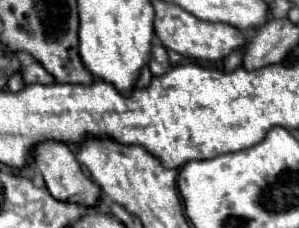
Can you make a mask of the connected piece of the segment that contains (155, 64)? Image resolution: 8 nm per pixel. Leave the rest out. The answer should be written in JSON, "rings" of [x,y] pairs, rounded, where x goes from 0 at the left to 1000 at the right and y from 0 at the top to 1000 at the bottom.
{"rings":[[[522,193],[508,211],[508,237],[502,237],[502,272],[495,272],[495,298],[515,333],[535,333],[548,325],[562,298],[569,298],[569,272],[562,272],[562,246],[555,246],[555,211]]]}

